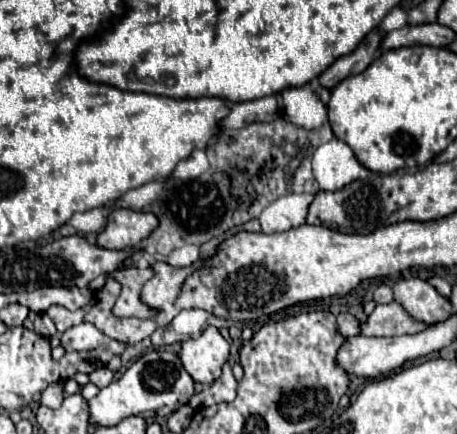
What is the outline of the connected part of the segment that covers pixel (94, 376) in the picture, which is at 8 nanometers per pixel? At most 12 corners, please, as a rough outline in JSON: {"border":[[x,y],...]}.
{"border":[[98,368],[90,374],[90,382],[98,388],[114,380],[108,368]]}

